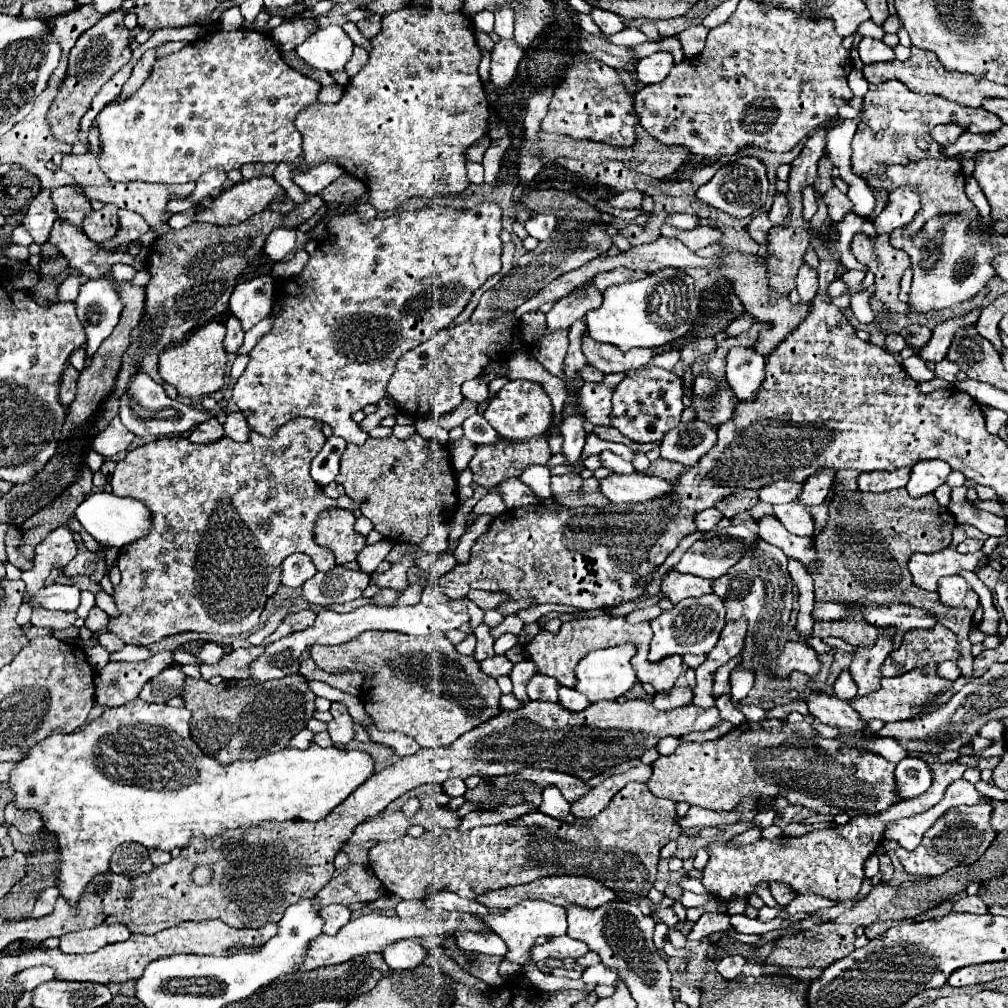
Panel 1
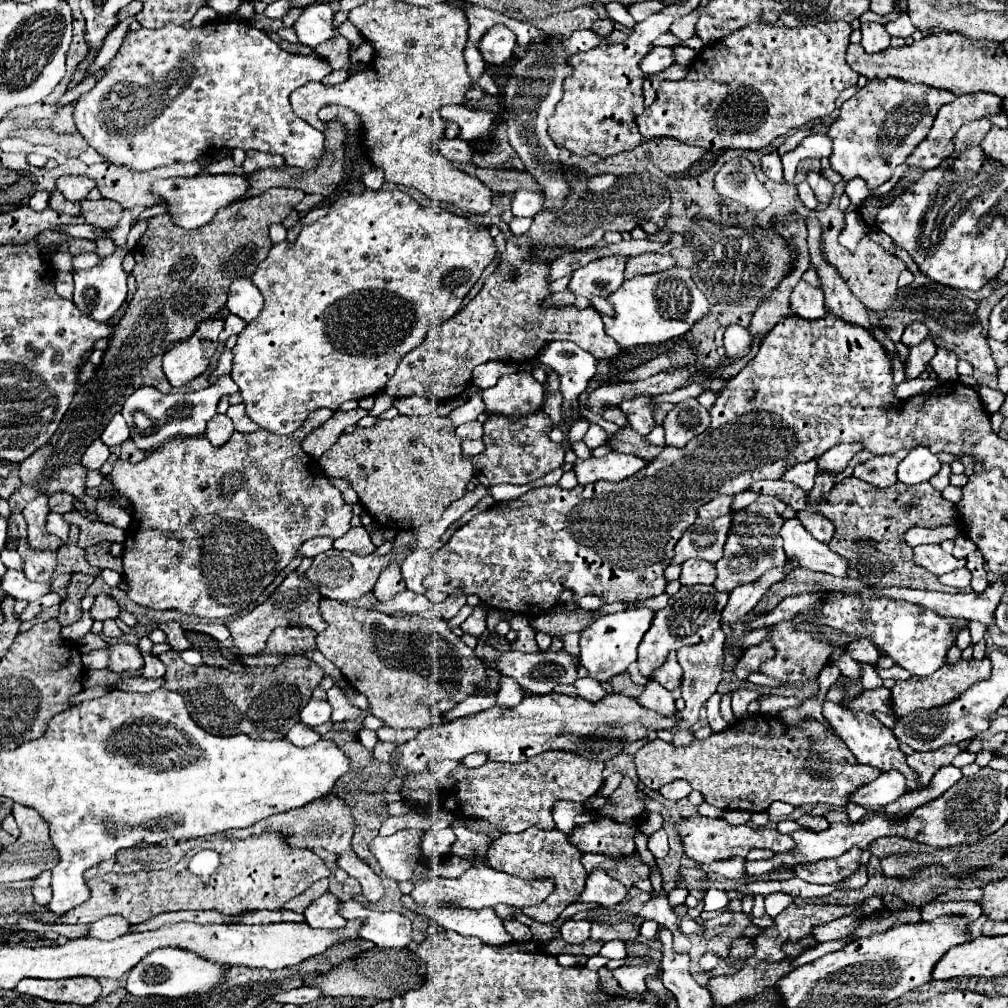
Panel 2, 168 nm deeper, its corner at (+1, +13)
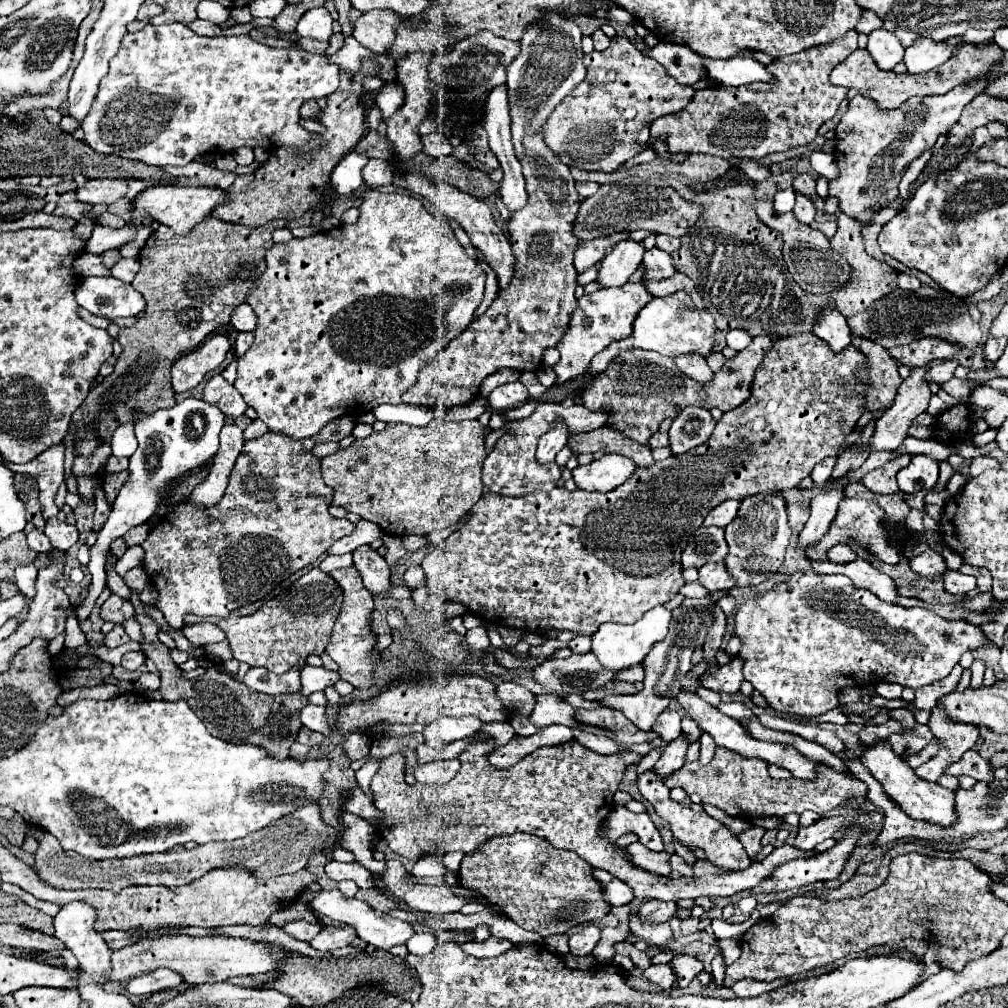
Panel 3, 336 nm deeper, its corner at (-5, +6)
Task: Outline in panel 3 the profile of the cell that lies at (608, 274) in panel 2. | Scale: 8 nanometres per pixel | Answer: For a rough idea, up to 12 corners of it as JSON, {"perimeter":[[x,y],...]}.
{"perimeter":[[619,241],[599,269],[603,287],[619,287],[639,269],[643,245]]}

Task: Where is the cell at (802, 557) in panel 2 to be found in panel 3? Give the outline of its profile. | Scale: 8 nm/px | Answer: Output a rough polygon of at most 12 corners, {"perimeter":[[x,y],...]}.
{"perimeter":[[869,561],[812,562],[821,574],[847,575],[859,589],[899,605],[893,579]]}

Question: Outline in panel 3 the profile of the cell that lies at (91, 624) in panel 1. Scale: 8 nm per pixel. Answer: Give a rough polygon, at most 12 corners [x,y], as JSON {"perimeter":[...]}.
{"perimeter":[[115,593],[101,605],[103,621],[123,623],[133,605]]}

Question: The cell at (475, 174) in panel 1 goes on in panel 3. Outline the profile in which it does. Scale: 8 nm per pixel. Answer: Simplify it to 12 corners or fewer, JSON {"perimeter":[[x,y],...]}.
{"perimeter":[[441,131],[423,135],[423,153],[437,157],[449,157],[451,143]]}

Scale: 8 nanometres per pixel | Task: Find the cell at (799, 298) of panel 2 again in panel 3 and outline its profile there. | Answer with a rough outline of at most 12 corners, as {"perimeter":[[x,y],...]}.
{"perimeter":[[825,309],[813,333],[831,351],[851,345],[851,331],[839,311]]}

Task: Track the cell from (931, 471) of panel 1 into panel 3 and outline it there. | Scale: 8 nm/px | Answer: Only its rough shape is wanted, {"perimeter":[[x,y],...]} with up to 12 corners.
{"perimeter":[[913,455],[897,473],[903,493],[935,487],[939,465],[927,455]]}

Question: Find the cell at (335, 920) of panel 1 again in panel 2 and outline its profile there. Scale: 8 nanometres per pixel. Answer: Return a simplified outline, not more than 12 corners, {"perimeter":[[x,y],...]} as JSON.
{"perimeter":[[325,892],[309,908],[305,922],[313,928],[343,928],[341,900]]}

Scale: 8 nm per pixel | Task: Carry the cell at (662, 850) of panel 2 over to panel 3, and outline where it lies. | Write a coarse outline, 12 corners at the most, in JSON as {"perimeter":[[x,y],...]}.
{"perimeter":[[679,855],[671,857],[671,869],[687,877],[693,875],[693,867]]}

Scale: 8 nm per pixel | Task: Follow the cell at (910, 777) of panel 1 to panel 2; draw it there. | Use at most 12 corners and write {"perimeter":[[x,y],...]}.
{"perimeter":[[899,770],[881,772],[865,784],[851,802],[867,810],[897,800],[907,792]]}

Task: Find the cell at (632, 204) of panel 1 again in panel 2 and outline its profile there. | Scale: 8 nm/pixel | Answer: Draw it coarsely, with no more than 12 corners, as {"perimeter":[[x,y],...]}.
{"perimeter":[[593,176],[587,182],[589,190],[613,188],[617,176]]}

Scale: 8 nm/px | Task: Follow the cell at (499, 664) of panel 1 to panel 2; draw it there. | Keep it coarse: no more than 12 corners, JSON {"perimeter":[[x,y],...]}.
{"perimeter":[[501,652],[501,674],[549,694],[577,680],[567,652]]}

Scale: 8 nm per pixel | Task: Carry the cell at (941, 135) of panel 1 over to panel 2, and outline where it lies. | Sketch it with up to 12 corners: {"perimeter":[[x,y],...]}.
{"perimeter":[[961,94],[945,104],[927,138],[905,160],[929,172],[953,152],[957,130],[1001,112],[1001,98]]}

